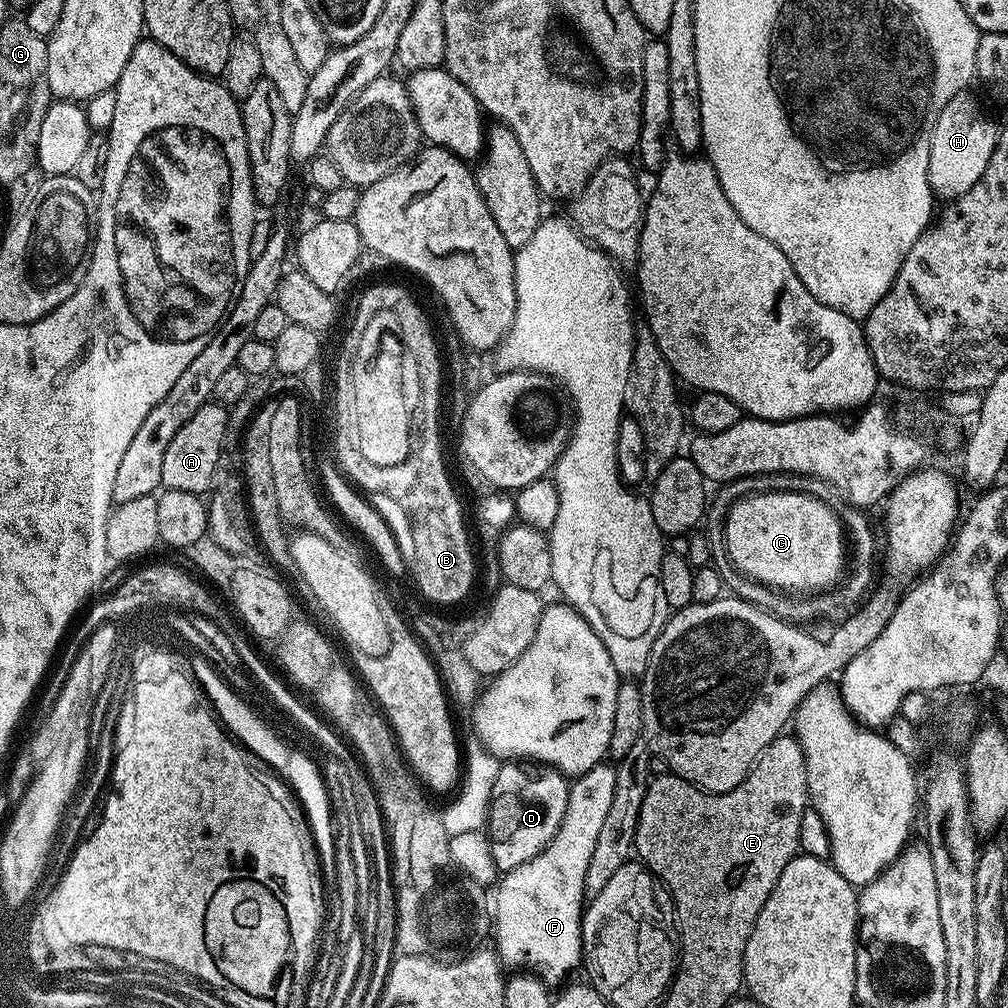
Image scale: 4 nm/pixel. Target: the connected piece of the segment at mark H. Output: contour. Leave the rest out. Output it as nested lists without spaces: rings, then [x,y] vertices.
[[[969,94],[956,95],[942,110],[932,131],[928,185],[937,201],[951,202],[971,190],[985,172],[996,145],[997,125],[983,118],[983,112]]]

